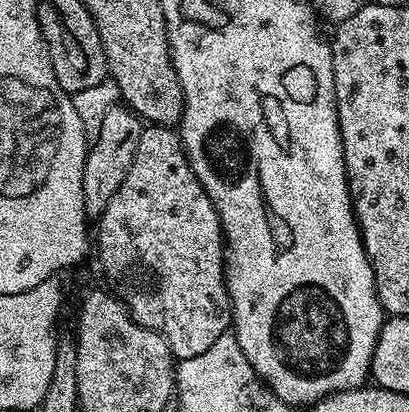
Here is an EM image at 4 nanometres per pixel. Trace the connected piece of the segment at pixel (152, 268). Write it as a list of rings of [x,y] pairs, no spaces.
[[[148,125],[141,130],[138,137],[137,149],[134,153],[134,161],[130,161],[130,169],[126,173],[126,181],[118,185],[118,193],[110,197],[106,209],[98,216],[100,232],[95,232],[94,243],[100,246],[100,267],[108,278],[107,286],[113,295],[123,303],[126,310],[131,313],[132,319],[138,325],[158,333],[164,338],[177,360],[198,357],[198,353],[206,353],[218,337],[222,337],[229,330],[232,322],[232,302],[228,300],[228,286],[224,283],[224,268],[226,266],[226,244],[224,242],[224,230],[220,227],[220,218],[210,201],[210,197],[202,189],[198,177],[190,169],[188,159],[184,155],[184,146],[180,144],[180,136],[172,127]]]

